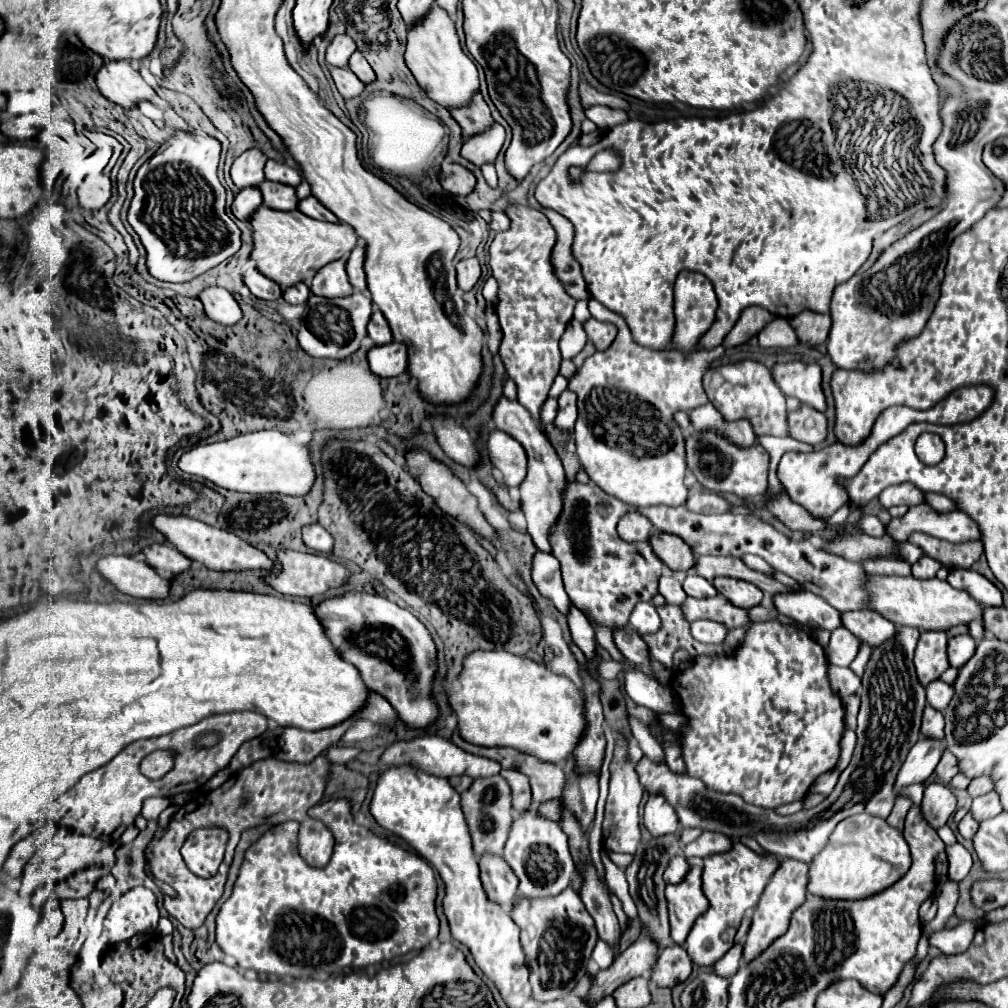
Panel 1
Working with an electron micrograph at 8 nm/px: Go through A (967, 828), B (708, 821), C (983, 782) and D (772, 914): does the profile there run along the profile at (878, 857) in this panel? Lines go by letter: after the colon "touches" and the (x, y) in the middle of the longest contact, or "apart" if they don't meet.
A: apart
B: touches (838, 823)
C: apart
D: touches (808, 878)

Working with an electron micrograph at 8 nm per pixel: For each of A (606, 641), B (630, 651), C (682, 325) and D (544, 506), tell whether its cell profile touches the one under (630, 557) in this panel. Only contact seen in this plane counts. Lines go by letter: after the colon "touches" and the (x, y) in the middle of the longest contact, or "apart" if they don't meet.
A: touches (602, 627)
B: touches (621, 629)
C: touches (611, 494)
D: touches (559, 518)

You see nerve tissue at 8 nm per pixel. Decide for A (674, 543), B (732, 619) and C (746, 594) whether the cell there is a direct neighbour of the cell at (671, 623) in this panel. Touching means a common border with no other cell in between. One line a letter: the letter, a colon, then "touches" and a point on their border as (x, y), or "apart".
A: apart
B: touches (684, 615)
C: apart

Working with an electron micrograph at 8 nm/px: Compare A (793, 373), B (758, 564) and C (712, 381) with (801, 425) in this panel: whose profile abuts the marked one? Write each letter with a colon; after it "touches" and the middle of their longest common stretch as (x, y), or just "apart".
A: touches (806, 405)
B: apart
C: touches (787, 427)

